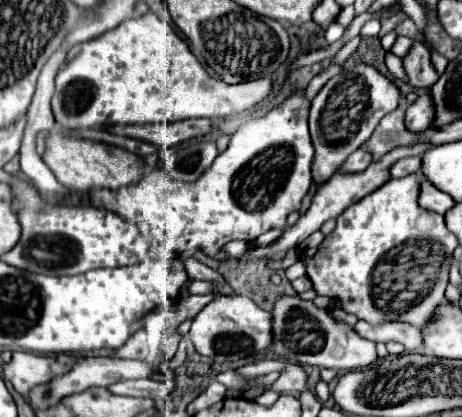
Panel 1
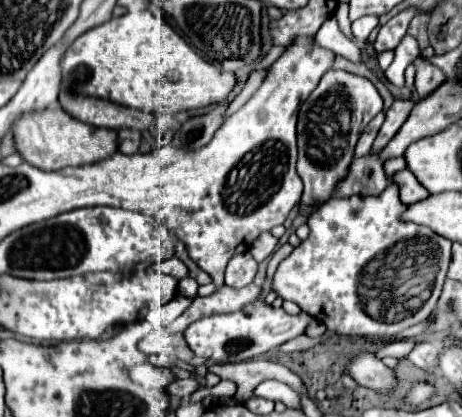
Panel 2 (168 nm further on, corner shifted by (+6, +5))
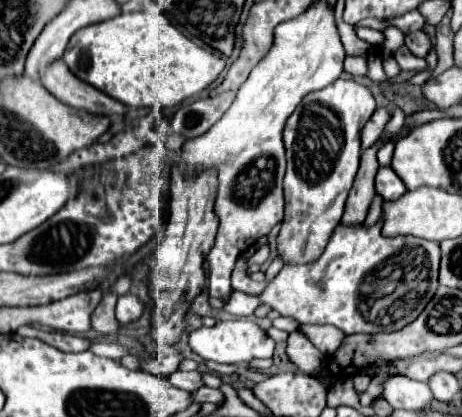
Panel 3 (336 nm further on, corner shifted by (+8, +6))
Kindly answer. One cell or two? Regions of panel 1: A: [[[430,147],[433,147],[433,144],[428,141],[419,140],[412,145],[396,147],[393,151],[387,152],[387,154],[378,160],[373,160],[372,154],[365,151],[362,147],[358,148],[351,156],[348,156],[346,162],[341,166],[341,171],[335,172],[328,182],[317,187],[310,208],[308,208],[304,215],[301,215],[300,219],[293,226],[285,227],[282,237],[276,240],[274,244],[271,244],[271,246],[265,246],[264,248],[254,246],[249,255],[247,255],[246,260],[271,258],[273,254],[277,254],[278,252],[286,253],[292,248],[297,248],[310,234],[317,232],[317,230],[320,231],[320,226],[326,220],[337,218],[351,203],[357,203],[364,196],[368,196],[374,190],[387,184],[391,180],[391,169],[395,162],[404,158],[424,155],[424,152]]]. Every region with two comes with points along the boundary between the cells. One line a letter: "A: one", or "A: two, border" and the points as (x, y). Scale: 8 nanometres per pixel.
A: two, border (373, 161), (359, 171), (341, 171)

